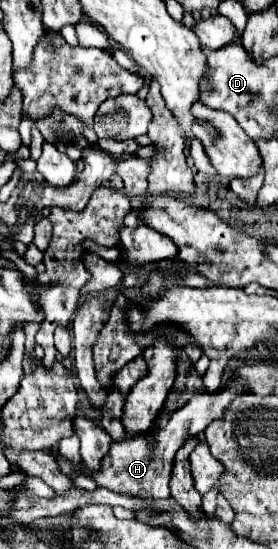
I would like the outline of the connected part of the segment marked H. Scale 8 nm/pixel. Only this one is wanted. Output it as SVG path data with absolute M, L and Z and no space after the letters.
M230 379L228 385L220 387L218 391L210 393L210 391L196 391L192 395L192 399L180 407L178 411L174 411L174 415L168 417L166 423L162 423L162 429L158 431L158 437L154 437L156 445L154 449L150 449L146 437L132 437L132 439L124 439L124 441L114 441L110 445L110 451L106 453L106 457L100 463L100 469L90 469L84 461L80 461L78 465L74 465L70 459L66 459L64 455L60 455L56 449L50 449L54 461L58 463L60 471L64 475L72 475L72 473L82 473L90 479L96 481L98 487L106 487L110 491L122 493L122 495L130 495L130 497L138 497L138 499L168 499L170 497L170 473L172 473L172 461L174 461L174 453L182 447L182 443L188 437L194 437L198 433L202 433L202 429L206 429L206 425L210 425L210 421L216 421L224 415L224 409L240 395L246 395L248 387L244 379Z

